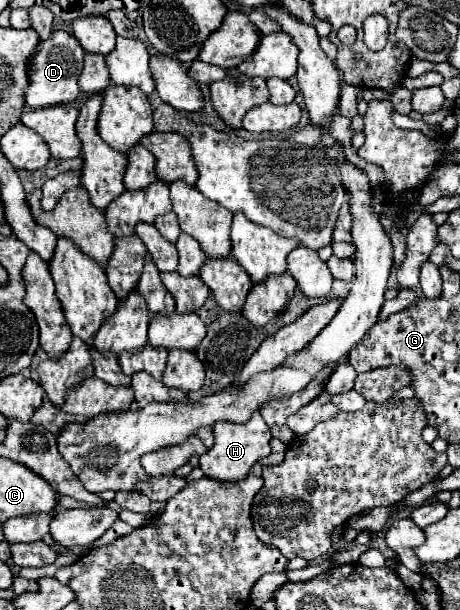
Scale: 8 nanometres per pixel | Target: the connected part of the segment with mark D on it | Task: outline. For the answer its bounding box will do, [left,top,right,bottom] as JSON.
[25,30,83,108]

